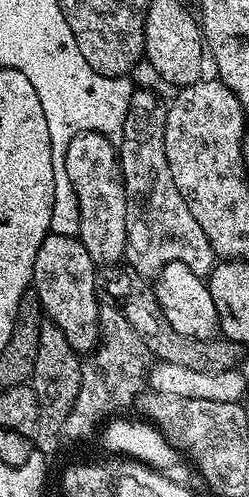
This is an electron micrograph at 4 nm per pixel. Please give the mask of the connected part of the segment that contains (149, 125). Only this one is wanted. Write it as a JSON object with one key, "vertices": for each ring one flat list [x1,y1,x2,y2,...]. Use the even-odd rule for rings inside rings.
{"vertices":[[134,91,121,127,119,163,121,178,125,181,125,197,127,198,127,244,124,263,130,264,139,275,153,278,163,270,165,264,183,262,191,266,195,274,205,278,213,271,215,257,207,234,203,234,203,226,199,226,191,210,187,210,187,202,183,202,183,194,179,194,171,178,171,170,167,166,167,154,165,153,165,109,166,105,163,100,161,104,160,98,155,93]]}

